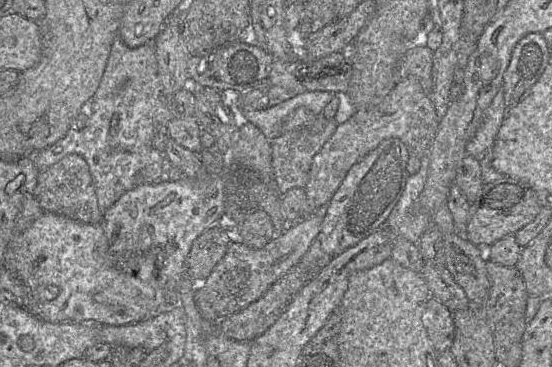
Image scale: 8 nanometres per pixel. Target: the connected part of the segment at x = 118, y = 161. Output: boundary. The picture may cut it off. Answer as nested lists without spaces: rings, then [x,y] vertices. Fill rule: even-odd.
[[[117,33],[109,53],[99,87],[89,103],[90,118],[83,129],[70,128],[67,134],[53,145],[33,152],[30,157],[39,173],[57,163],[68,154],[81,155],[87,162],[96,189],[98,206],[103,213],[124,193],[141,184],[153,184],[164,180],[162,171],[166,159],[165,149],[169,138],[168,124],[174,118],[167,104],[158,75],[154,40],[137,48],[129,48]]]

